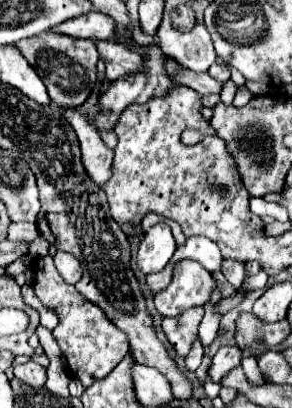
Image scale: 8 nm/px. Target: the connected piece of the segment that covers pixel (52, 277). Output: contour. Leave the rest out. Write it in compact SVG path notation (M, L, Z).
M50 255L38 257L34 261L34 293L46 307L50 307L58 313L60 323L52 333L54 333L64 357L68 359L72 377L76 377L84 385L84 389L90 387L94 381L104 379L120 363L120 359L128 353L130 345L128 345L126 333L122 333L98 305L86 301L74 289L74 285L68 285L60 277Z

